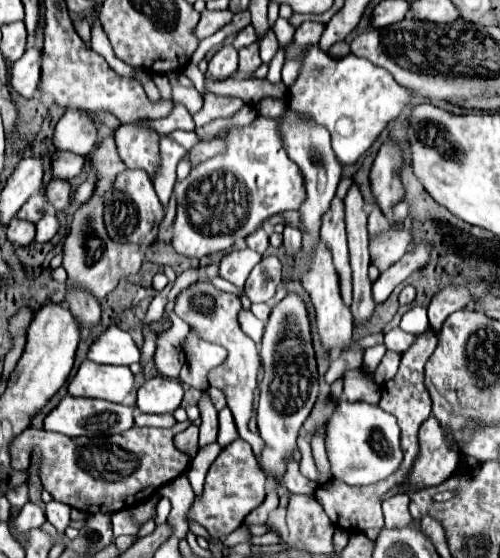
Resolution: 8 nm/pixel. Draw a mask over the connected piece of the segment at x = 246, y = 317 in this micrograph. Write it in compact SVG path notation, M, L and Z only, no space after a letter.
M243 309L239 313L239 323L241 323L241 329L259 345L261 337L263 337L263 321L259 321L251 311Z

